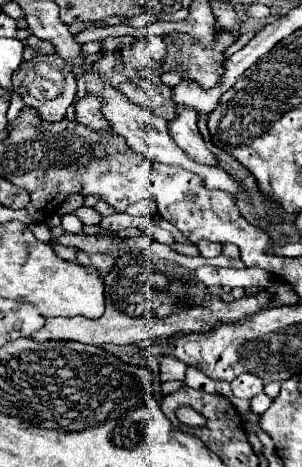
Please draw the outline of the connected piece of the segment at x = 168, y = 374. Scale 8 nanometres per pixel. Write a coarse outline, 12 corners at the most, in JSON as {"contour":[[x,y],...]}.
{"contour":[[174,355],[160,363],[162,381],[184,381],[186,363]]}

